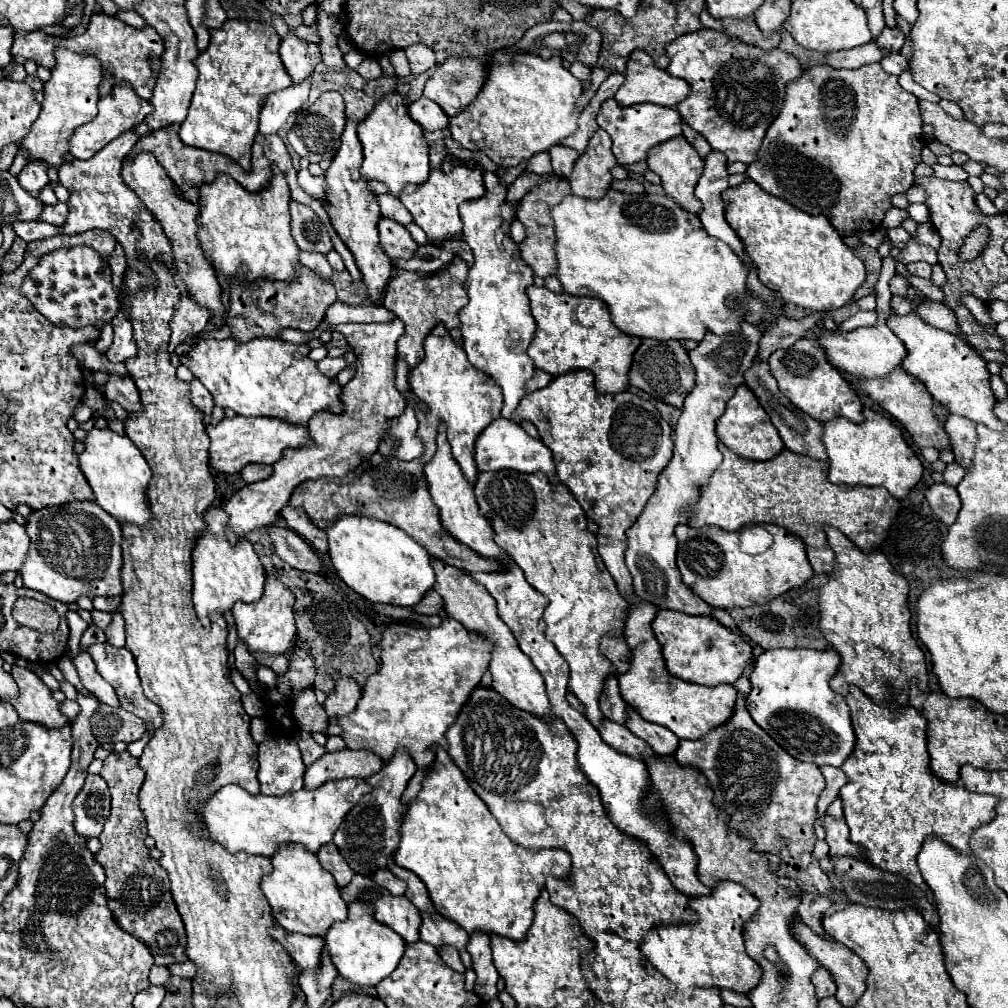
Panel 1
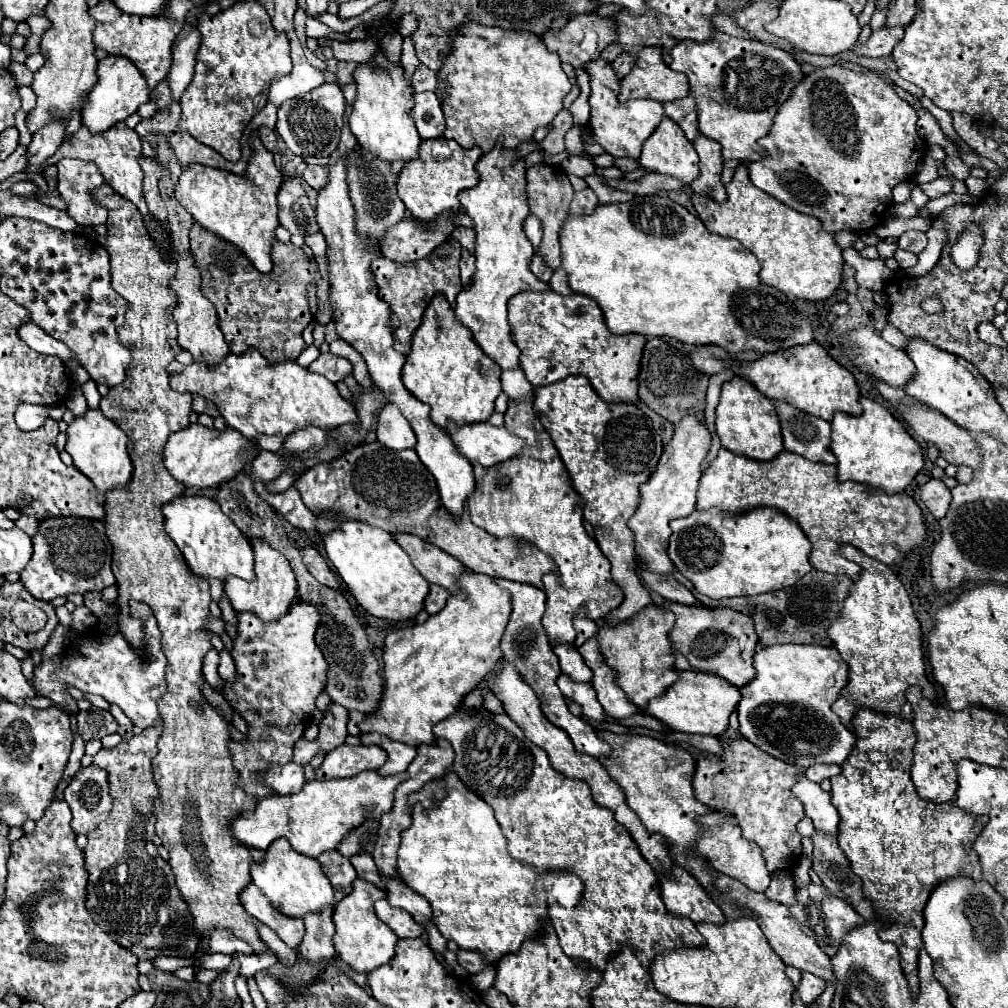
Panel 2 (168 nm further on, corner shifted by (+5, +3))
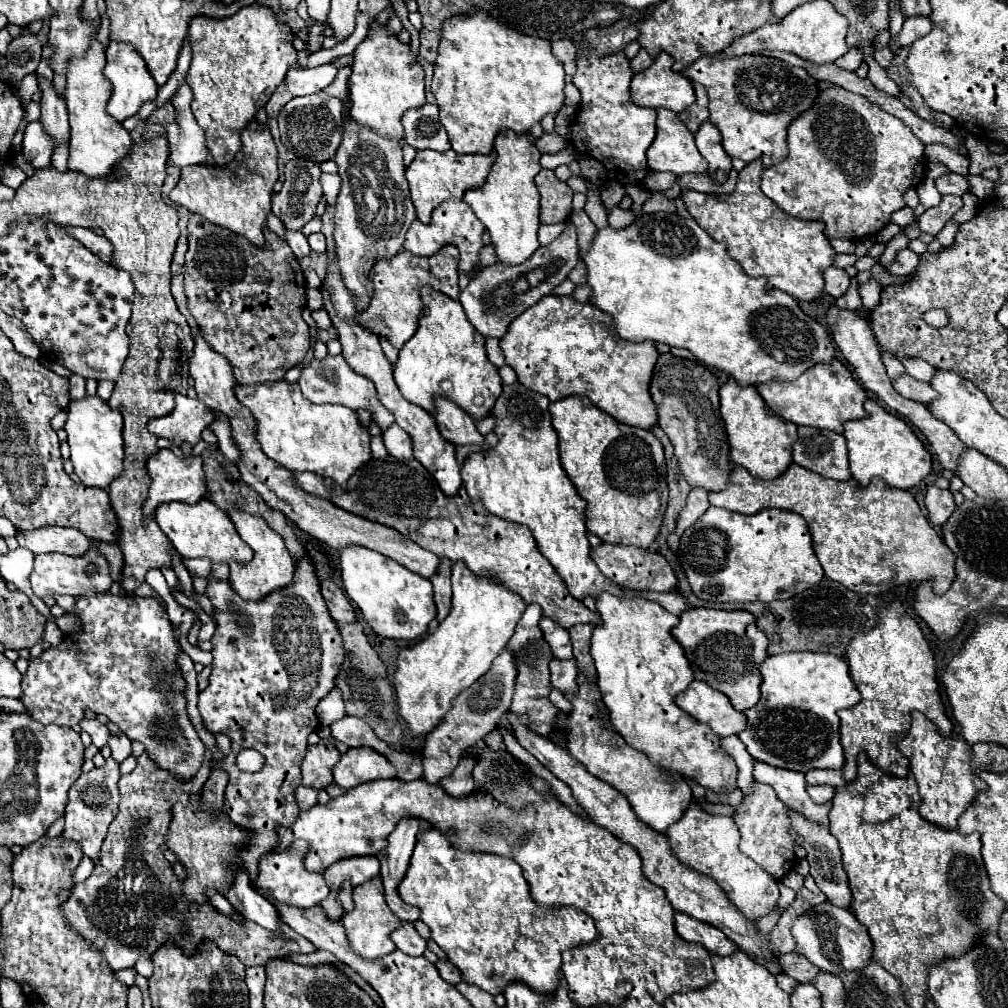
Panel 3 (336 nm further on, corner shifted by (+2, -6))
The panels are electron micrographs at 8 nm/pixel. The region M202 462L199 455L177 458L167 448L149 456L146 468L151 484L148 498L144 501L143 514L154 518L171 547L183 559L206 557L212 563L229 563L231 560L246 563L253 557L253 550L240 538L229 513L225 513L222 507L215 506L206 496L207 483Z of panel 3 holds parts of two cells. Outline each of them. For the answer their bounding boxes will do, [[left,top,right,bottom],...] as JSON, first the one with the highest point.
[[143,448,207,517],[153,496,253,563]]

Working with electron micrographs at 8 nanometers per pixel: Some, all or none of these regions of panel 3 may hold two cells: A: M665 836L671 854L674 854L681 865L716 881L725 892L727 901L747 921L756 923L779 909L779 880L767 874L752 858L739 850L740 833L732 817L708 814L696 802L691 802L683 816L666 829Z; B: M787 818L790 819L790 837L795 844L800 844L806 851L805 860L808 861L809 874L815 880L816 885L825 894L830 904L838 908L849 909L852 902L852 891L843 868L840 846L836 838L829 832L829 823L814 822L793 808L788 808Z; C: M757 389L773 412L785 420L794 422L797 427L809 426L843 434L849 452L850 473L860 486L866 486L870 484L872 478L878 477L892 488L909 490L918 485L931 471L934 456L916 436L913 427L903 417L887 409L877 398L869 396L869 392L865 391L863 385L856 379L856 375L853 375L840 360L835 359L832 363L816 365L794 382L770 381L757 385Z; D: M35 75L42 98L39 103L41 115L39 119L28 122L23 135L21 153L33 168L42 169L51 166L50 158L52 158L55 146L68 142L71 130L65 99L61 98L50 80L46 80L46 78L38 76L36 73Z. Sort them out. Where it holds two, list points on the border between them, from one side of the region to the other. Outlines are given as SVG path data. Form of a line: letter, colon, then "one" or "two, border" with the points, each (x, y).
A: one
B: one
C: two, border (868, 395), (863, 402), (866, 414), (859, 419), (847, 421), (843, 425), (843, 433)
D: two, border (38, 119), (53, 138), (55, 145)

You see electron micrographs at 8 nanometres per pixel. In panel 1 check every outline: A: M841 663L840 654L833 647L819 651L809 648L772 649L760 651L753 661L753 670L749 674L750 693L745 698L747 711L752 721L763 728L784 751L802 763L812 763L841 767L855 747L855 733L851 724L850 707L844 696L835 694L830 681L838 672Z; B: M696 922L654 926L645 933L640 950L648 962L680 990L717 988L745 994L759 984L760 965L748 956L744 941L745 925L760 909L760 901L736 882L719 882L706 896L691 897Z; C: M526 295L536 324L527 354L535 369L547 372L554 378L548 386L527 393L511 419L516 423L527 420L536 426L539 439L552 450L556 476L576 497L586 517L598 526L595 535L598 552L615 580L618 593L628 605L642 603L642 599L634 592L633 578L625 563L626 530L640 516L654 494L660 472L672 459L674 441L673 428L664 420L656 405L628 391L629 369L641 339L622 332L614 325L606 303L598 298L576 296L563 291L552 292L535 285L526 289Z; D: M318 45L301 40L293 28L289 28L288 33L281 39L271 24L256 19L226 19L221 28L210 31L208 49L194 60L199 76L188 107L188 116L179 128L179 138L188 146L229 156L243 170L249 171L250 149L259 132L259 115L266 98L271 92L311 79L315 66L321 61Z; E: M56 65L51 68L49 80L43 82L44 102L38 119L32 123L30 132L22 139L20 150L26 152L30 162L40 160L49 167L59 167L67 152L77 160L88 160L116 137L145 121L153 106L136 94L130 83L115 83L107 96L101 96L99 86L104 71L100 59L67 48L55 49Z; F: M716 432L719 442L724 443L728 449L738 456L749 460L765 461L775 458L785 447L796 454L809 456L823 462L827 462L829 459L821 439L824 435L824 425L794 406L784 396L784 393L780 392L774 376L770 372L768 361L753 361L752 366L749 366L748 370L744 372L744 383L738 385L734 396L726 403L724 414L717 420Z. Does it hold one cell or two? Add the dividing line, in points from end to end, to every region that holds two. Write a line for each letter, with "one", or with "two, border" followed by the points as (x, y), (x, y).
A: one
B: one
C: two, border (554, 377), (573, 369), (588, 369), (594, 377), (595, 388), (602, 393), (627, 391)
D: two, border (281, 39), (278, 47), (279, 58), (284, 66), (284, 70), (293, 82)
E: two, border (101, 96), (96, 103), (95, 116), (90, 121), (80, 125), (68, 138), (69, 151)
F: two, border (744, 382), (769, 416), (771, 423), (785, 446)

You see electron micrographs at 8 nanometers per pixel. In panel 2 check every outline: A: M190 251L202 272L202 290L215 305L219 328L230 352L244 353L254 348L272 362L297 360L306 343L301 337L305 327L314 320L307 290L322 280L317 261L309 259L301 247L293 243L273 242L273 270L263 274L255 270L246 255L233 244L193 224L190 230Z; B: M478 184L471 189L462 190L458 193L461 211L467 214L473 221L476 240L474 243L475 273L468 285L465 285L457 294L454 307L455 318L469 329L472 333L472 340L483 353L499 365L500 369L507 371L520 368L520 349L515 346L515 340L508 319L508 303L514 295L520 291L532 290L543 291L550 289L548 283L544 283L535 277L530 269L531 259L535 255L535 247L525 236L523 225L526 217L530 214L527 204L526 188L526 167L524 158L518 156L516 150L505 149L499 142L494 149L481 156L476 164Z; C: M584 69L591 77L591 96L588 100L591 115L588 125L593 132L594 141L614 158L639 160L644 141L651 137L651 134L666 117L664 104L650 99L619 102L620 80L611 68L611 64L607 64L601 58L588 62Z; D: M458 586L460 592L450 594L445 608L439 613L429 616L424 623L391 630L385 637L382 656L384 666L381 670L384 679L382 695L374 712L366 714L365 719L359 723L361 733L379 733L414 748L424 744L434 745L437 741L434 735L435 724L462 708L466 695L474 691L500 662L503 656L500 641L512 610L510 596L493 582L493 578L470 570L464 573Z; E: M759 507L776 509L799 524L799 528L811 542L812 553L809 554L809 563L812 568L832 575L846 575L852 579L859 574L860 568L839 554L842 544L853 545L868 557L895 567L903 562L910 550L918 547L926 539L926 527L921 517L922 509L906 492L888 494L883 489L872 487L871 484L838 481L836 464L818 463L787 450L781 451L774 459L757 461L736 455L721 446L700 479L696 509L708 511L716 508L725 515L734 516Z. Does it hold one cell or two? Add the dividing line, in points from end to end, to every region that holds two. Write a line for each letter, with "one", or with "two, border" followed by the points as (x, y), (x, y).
A: one
B: one
C: one
D: one
E: one

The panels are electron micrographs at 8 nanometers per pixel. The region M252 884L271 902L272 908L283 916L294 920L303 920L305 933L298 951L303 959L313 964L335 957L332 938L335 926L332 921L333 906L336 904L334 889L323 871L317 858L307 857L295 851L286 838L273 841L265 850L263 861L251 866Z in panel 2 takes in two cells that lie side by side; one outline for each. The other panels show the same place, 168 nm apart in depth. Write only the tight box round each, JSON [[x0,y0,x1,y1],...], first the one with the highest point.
[[251,838,336,920],[298,908,335,964]]

